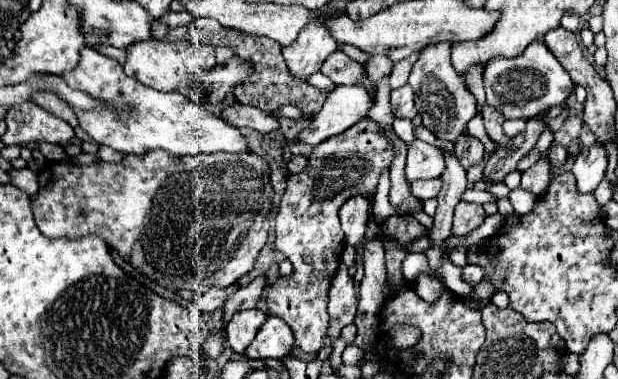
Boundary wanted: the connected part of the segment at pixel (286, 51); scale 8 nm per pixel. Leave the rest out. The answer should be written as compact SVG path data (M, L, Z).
M319 17L319 21L311 19L309 25L301 29L293 45L283 47L283 57L291 73L301 81L307 81L307 77L319 71L325 57L335 49L337 41L333 39L327 23Z

